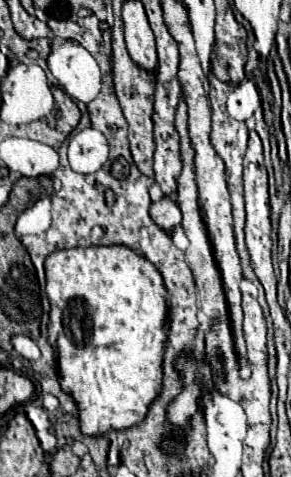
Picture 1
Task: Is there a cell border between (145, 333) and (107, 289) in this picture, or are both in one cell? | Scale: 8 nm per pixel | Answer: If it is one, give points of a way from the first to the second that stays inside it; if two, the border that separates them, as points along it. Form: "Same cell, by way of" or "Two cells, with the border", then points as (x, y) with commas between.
Same cell, by way of (127, 314)

